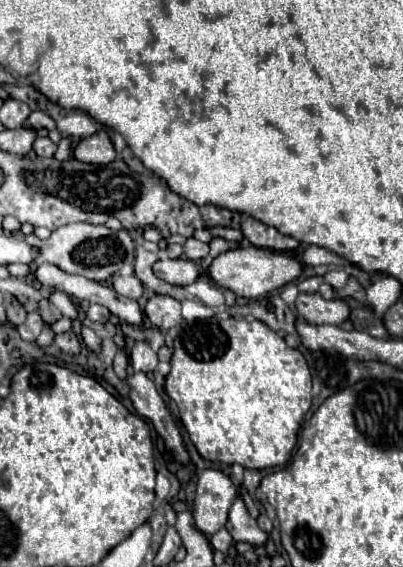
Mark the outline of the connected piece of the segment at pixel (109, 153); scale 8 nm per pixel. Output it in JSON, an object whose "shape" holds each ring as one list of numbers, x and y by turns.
{"shape":[[98,131,86,139,82,139,74,151,74,157,82,163,94,163,94,165,106,165,116,159,114,145,106,131]]}

